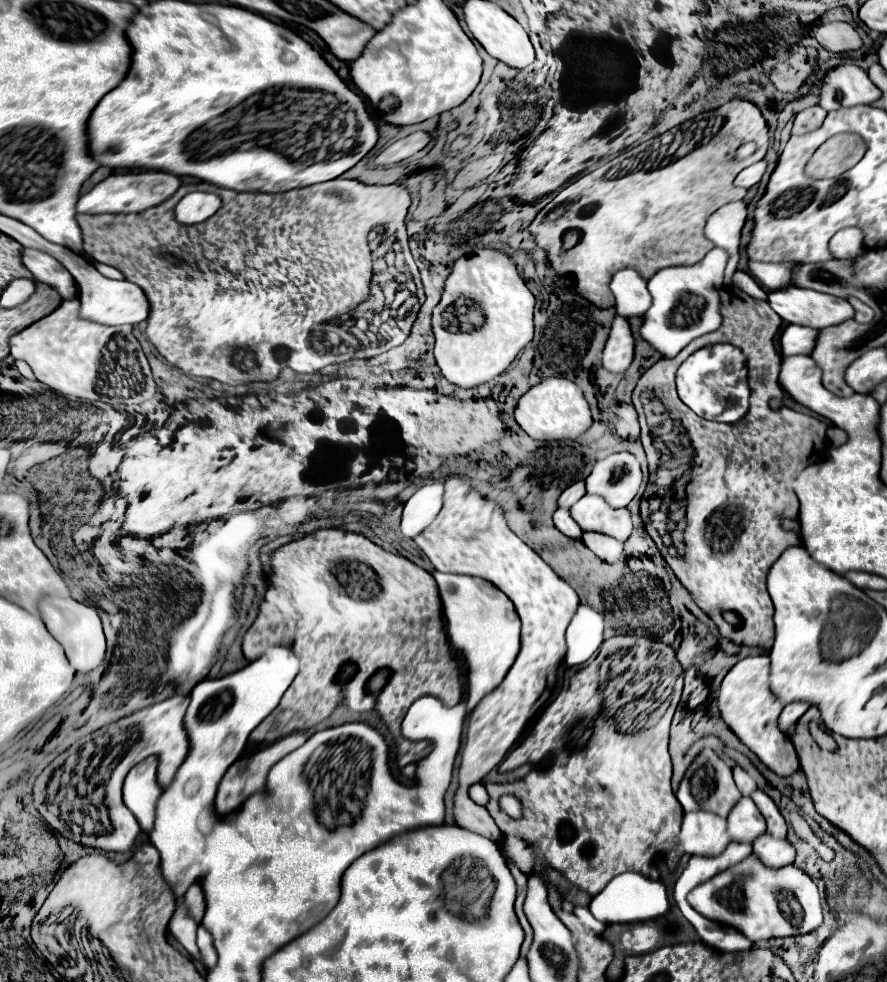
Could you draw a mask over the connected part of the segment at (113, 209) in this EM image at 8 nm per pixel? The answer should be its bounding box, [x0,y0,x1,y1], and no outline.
[77,170,181,214]

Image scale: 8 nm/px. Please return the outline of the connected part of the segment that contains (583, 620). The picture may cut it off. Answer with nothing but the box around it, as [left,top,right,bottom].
[564,604,603,667]

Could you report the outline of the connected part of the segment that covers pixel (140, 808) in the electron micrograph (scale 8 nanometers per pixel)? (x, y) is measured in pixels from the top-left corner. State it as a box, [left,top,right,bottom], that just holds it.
[123,756,165,832]

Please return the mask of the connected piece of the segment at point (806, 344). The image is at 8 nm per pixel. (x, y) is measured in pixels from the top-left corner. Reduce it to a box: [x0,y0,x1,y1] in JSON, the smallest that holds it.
[779,324,817,354]

